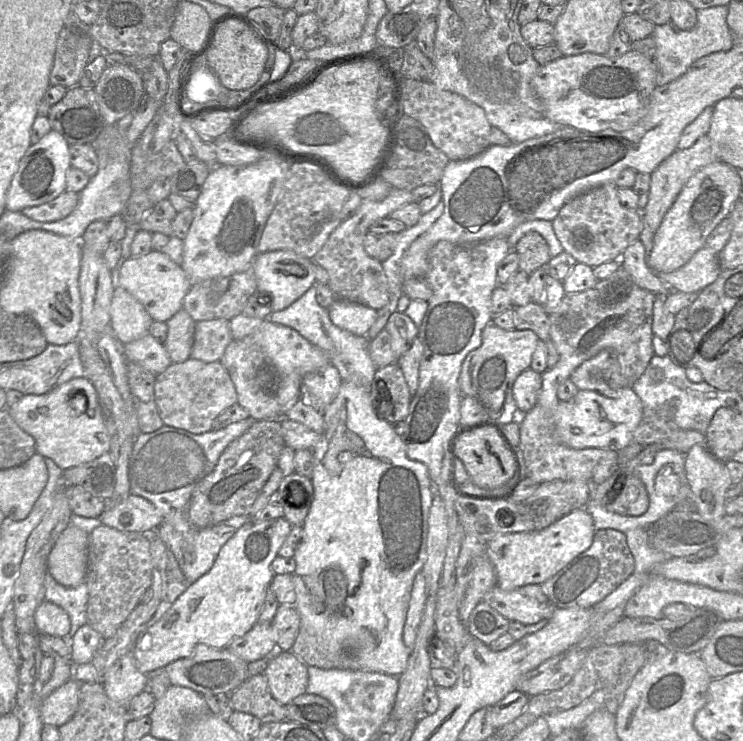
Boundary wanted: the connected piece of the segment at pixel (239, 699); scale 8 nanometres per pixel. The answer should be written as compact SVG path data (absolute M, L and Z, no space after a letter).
M263 673L249 676L230 693L230 702L234 711L252 714L262 723L286 720L286 706L273 698Z

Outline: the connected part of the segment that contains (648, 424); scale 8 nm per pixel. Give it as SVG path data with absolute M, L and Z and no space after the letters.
M671 398L666 403L646 410L640 424L633 434L633 441L645 446L657 446L687 453L694 445L706 446L705 435L692 429L683 429L674 421L674 415L679 405L677 398Z

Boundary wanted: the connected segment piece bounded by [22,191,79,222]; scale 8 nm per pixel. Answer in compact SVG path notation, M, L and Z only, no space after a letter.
M64 191L53 200L22 209L28 218L40 222L52 222L67 217L77 206L79 193Z

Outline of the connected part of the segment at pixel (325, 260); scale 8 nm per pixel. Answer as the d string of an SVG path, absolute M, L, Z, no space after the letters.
M392 188L383 200L363 201L357 213L350 219L343 221L330 234L324 246L314 255L312 260L328 272L328 286L335 298L362 303L377 311L387 305L390 298L388 278L382 263L365 251L363 241L374 222L389 217L393 211L411 202L414 202L411 191Z

